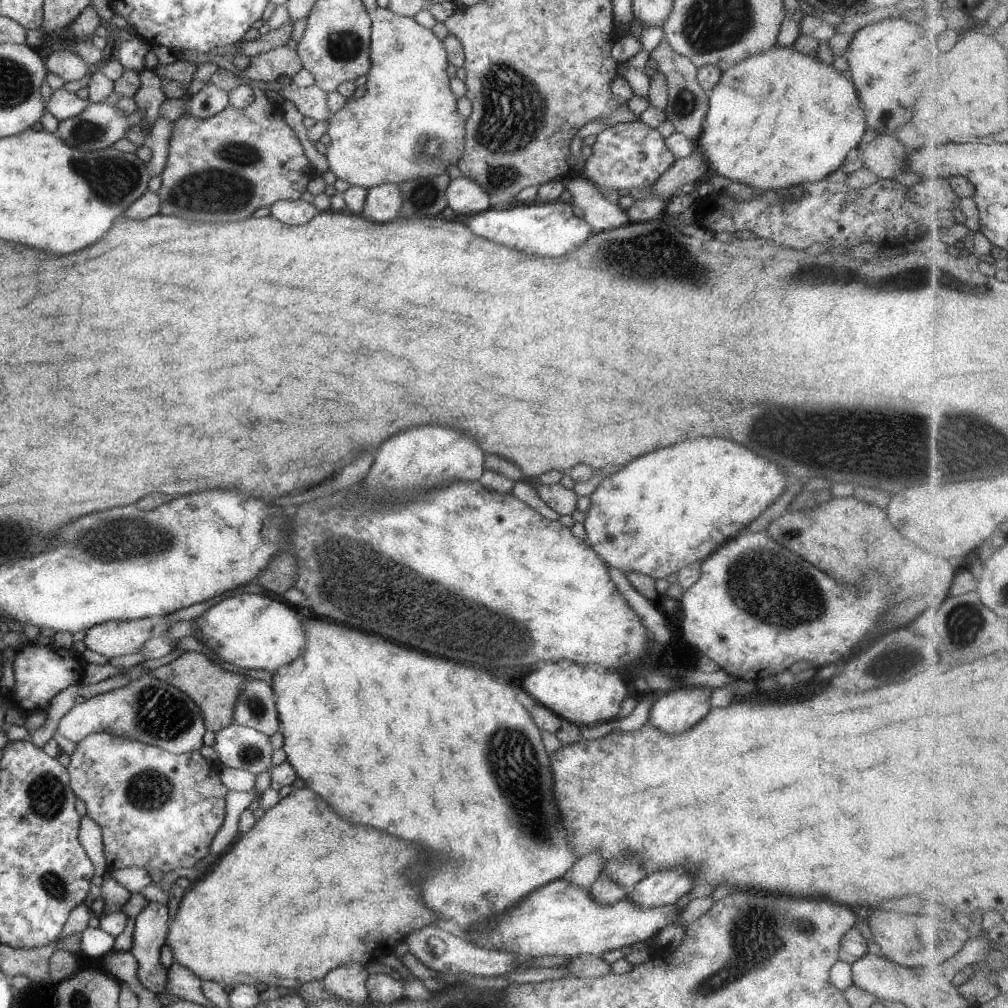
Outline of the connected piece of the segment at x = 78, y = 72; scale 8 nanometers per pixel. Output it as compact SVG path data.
M67 49L51 53L44 61L47 72L60 76L64 82L76 82L92 74L94 70L80 56L72 54Z

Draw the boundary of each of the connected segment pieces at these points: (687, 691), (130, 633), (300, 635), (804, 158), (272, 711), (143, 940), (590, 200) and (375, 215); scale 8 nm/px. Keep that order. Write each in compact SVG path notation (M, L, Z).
M691 685L666 692L652 704L647 723L664 734L682 734L710 712L713 692L708 686Z
M144 617L126 622L102 622L88 628L83 641L87 648L108 659L120 658L126 654L138 653L142 644L153 637L152 628L156 621L155 617Z
M236 594L211 606L196 618L202 642L224 662L241 670L275 672L296 660L306 646L305 618L292 606L260 594Z
M777 44L774 45L768 52L764 54L756 54L750 56L734 66L730 66L728 70L722 71L722 76L718 80L718 84L714 86L709 95L709 107L706 113L706 118L703 126L702 134L699 136L696 144L702 149L703 155L709 162L709 168L712 168L718 174L745 184L757 189L763 190L780 190L781 188L788 188L788 186L796 186L796 184L804 184L804 182L818 182L824 180L828 174L831 174L846 162L846 156L852 148L857 148L864 132L866 132L866 113L862 108L862 101L858 96L858 91L854 86L853 81L849 75L840 73L835 70L832 64L824 64L822 60L810 54L800 54L797 50L792 48L780 48Z
M249 678L236 700L233 722L266 736L272 736L279 731L276 695L269 682Z
M150 901L136 916L130 952L138 960L138 980L146 991L162 993L168 980L168 968L160 961L160 950L166 944L170 912L166 904Z
M571 173L566 179L566 189L572 194L571 204L579 206L584 219L594 232L602 232L630 223L627 211L604 197L600 188L579 173Z
M384 183L370 187L361 215L366 216L366 218L372 218L372 220L376 220L376 222L398 219L402 202L404 202L398 185L399 184L394 183Z

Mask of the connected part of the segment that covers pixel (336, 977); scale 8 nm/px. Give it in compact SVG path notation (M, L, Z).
M345 964L332 969L321 981L334 999L347 1000L352 1004L368 1002L366 966Z

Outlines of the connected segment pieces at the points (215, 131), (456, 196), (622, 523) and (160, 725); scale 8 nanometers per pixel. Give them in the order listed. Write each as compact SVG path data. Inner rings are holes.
M252 90L253 104L242 110L229 104L206 118L198 120L187 112L172 123L166 166L162 171L162 184L157 190L162 202L160 212L180 216L186 220L242 220L262 206L272 206L278 200L300 199L310 180L317 177L304 152L295 130L283 118L282 107L269 102L265 92Z
M464 175L450 180L446 188L448 208L450 212L456 212L458 215L473 215L490 209L488 196L480 184Z
M696 438L696 440L686 440L656 452L650 452L646 456L640 456L632 460L630 464L621 467L618 472L607 475L600 486L589 496L591 498L590 508L585 512L583 521L587 532L587 541L605 562L606 565L621 570L622 572L639 572L652 578L666 579L671 574L682 570L684 566L692 564L694 561L703 561L708 555L711 555L719 546L722 546L727 540L733 539L738 534L746 531L750 522L758 518L770 505L773 505L780 498L780 495L786 490L786 474L770 460L764 456L754 454L746 446L724 440L724 438Z
M145 674L126 686L86 699L67 710L57 726L56 735L78 743L92 733L108 733L174 754L200 750L207 728L200 707L179 688Z

